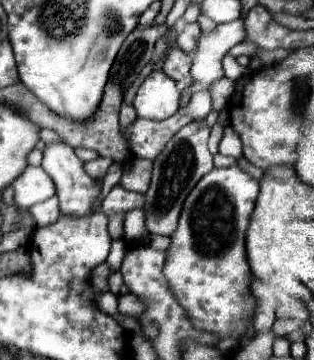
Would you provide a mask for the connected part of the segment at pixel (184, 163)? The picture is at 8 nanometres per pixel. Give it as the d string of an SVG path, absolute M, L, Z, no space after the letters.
M198 119L182 127L164 147L164 151L156 157L154 161L154 173L152 173L152 183L150 189L146 191L146 227L150 233L158 235L172 235L178 225L180 209L192 187L198 183L202 175L212 171L212 153L208 151L208 137L210 137L210 127L206 119Z

